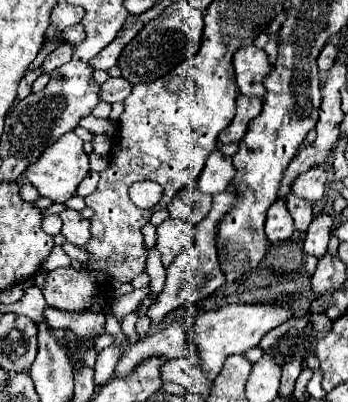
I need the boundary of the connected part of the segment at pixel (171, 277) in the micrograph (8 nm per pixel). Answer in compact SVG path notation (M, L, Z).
M233 187L215 195L213 197L213 209L211 209L209 217L205 217L205 221L201 221L201 225L193 227L193 251L181 251L175 257L175 261L167 267L165 289L157 297L157 301L147 309L147 317L151 319L151 325L159 325L167 313L175 311L181 305L189 305L189 303L197 303L197 301L207 299L225 283L225 277L221 277L221 269L217 265L215 227L217 227L217 221L223 217L223 213L229 211L229 207L233 205L231 201L235 201L235 199L237 199L237 195L233 193Z

